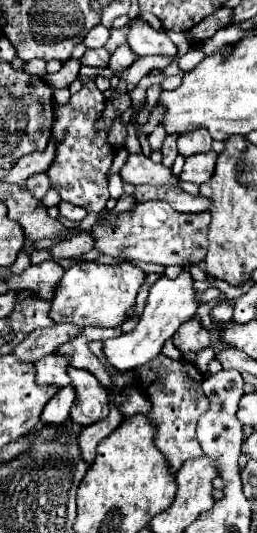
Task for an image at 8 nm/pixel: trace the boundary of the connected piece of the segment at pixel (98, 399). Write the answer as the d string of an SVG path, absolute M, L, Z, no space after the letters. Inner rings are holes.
M67 367L71 385L75 387L75 401L69 419L83 427L101 421L109 413L109 391L85 369Z

